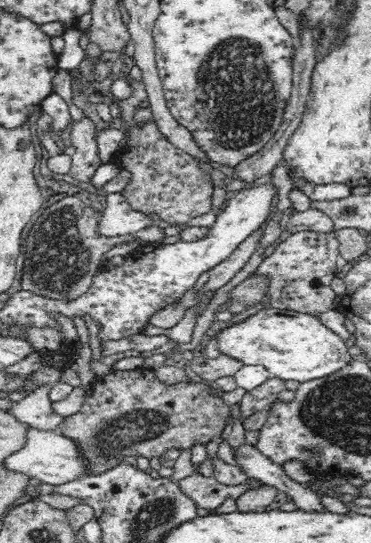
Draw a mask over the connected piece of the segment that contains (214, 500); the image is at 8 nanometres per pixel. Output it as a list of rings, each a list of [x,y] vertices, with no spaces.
[[[195,474],[183,478],[177,482],[183,495],[191,498],[197,508],[216,510],[227,498],[236,500],[247,490],[254,489],[251,483],[243,483],[235,486],[226,486],[218,482],[216,478]]]

